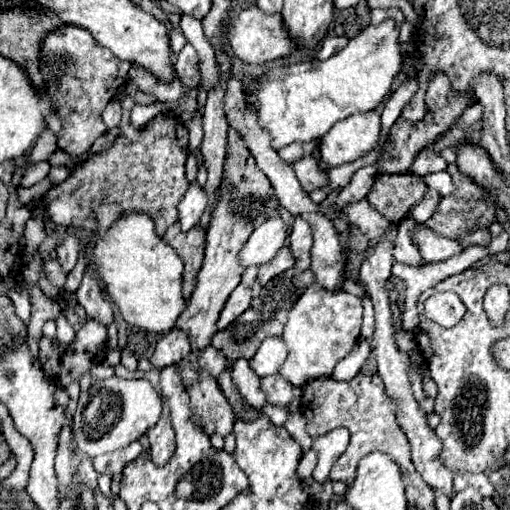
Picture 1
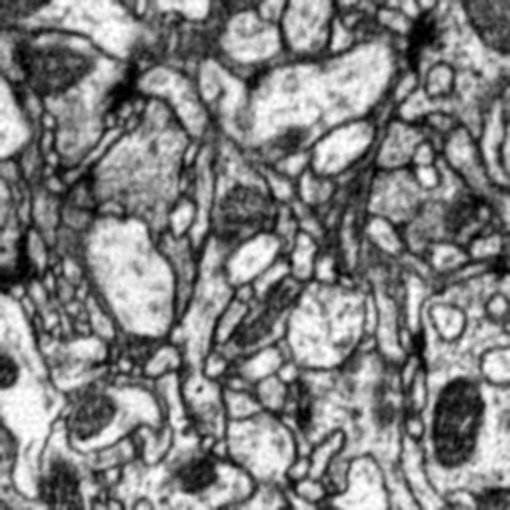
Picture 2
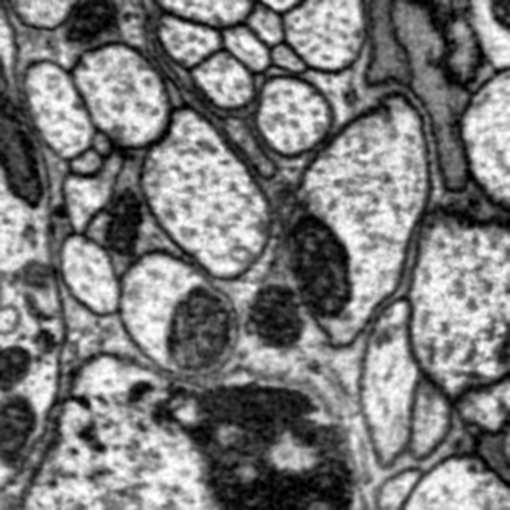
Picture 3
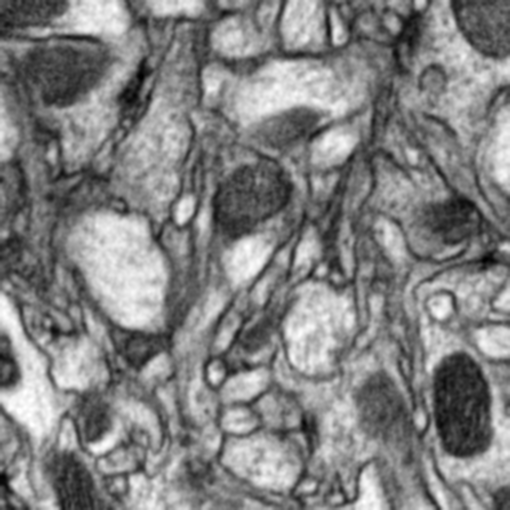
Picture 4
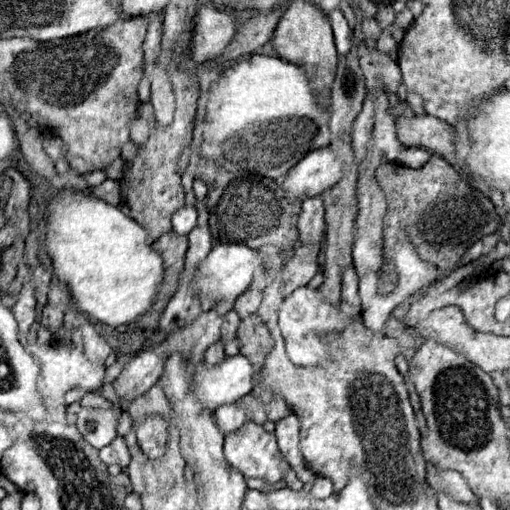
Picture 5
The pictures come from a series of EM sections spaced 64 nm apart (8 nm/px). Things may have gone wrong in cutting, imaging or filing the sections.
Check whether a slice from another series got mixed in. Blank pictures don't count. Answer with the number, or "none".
3

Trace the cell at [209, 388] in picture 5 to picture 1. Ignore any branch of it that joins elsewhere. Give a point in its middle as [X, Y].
[270, 355]

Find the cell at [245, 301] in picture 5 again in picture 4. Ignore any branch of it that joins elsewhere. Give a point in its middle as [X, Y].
[260, 294]

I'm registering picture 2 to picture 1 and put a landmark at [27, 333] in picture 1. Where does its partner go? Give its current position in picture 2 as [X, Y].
[31, 338]

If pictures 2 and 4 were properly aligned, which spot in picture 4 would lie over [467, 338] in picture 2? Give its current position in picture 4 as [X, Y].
[458, 316]

